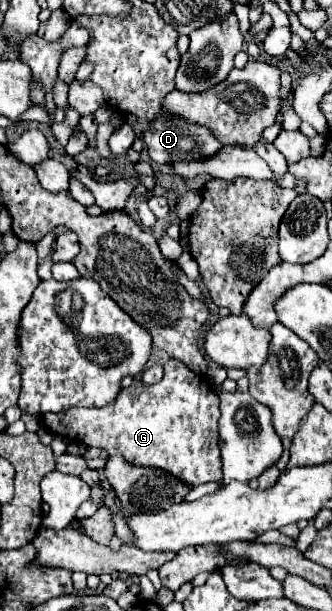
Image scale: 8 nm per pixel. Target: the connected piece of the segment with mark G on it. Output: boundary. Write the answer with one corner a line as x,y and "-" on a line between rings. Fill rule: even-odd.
170,359
164,363
164,377
162,381
154,385
144,385
140,379
134,379
130,387
120,389
114,403
108,403
106,407
98,409
68,409
64,413
46,413
42,415
44,425
56,433
68,435
72,441
80,441
86,447
98,447
104,449
108,455
120,453
130,465
138,467
156,467
178,481
196,487
206,481
220,481
222,479
222,459
220,459
220,447
218,447
218,419
220,419
220,407
218,407
218,395
214,395
214,389
206,383
204,377
188,371
184,363
178,359

